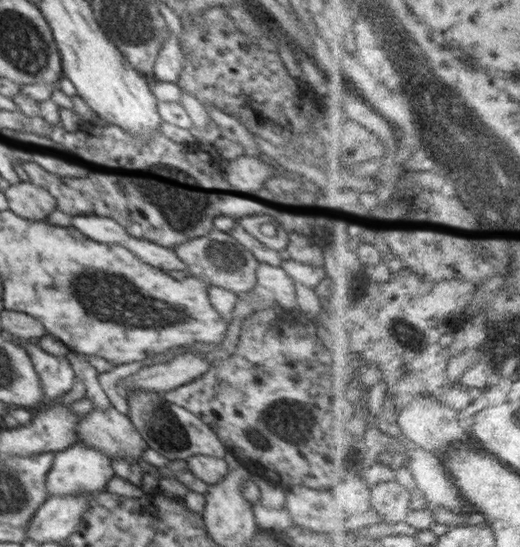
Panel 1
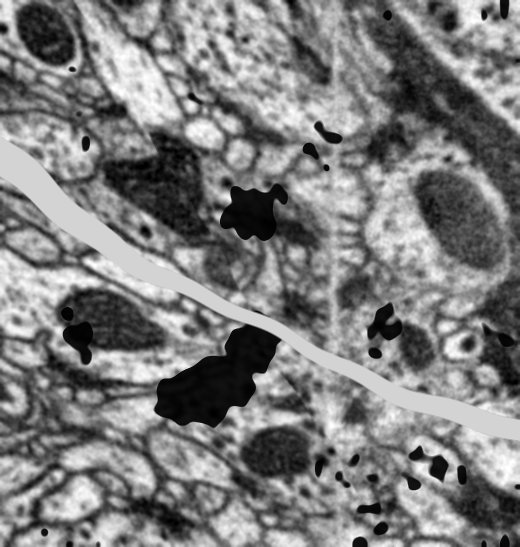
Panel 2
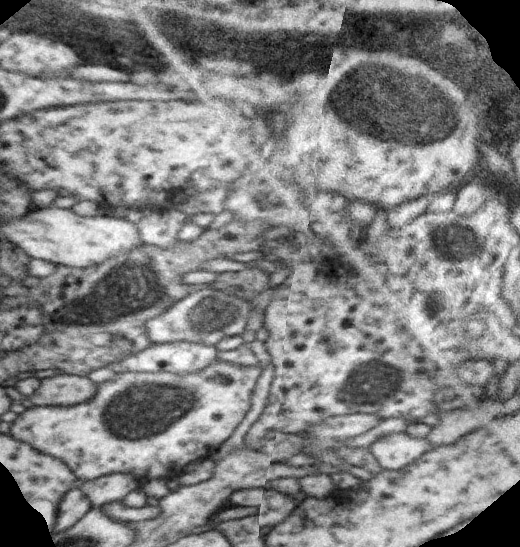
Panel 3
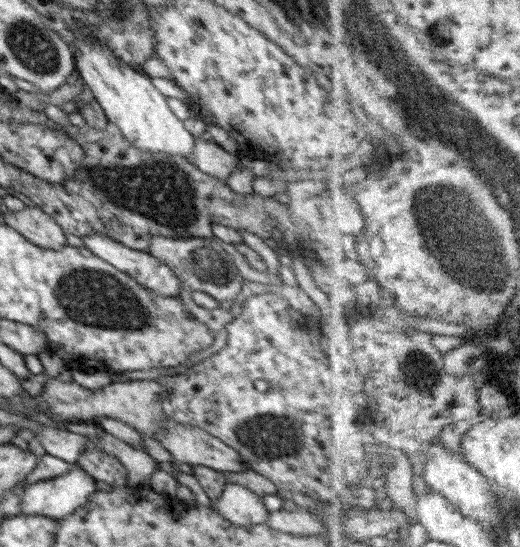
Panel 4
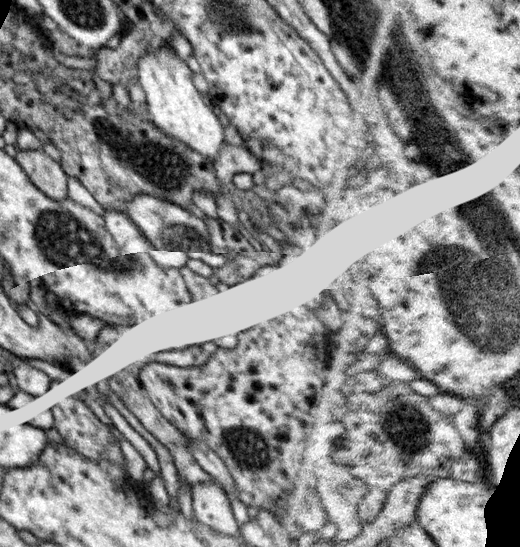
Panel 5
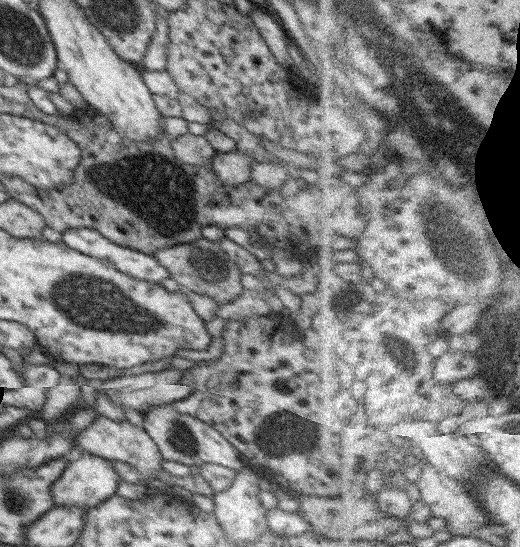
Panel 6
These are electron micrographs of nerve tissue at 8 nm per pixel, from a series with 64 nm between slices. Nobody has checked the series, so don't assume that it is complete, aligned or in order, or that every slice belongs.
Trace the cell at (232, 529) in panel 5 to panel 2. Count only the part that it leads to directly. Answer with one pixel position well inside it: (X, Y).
(238, 527)

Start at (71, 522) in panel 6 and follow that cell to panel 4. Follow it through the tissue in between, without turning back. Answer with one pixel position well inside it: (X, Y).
(32, 536)

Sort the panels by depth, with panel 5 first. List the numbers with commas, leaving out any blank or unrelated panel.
5, 3, 4, 2, 6, 1

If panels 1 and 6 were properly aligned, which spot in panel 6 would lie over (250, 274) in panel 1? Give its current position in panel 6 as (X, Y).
(237, 284)

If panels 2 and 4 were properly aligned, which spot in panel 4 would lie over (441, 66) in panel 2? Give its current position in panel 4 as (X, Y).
(443, 84)

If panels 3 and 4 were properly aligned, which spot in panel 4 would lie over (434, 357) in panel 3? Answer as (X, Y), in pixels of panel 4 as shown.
(334, 456)

